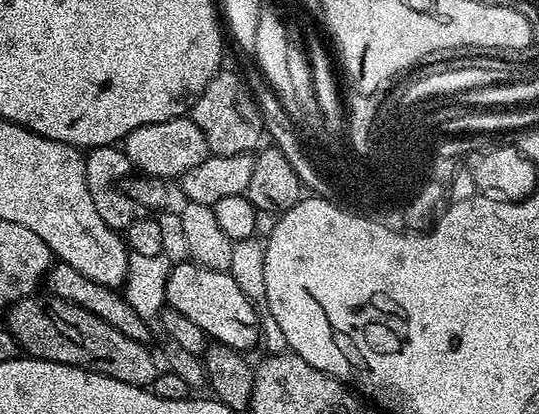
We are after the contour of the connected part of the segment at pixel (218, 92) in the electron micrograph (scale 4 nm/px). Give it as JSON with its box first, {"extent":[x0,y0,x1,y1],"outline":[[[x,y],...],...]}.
{"extent":[189,72,265,155],"outline":[[[238,72],[216,73],[214,79],[201,91],[189,110],[191,121],[205,135],[207,152],[211,155],[241,155],[260,148],[265,132],[258,103],[255,102],[244,78]]]}

